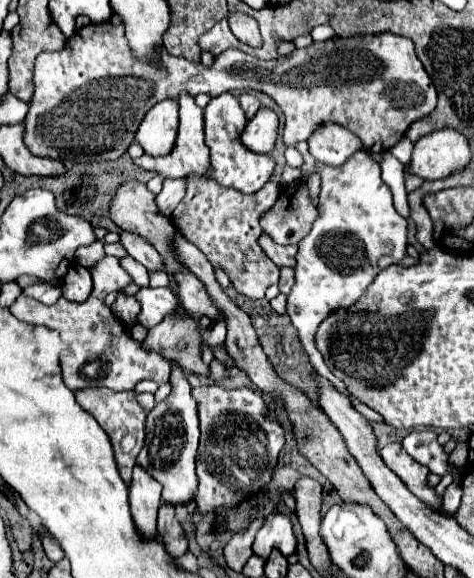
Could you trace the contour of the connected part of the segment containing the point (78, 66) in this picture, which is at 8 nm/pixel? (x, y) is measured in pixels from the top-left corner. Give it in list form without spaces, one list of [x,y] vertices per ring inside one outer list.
[[[110,21],[100,25],[90,23],[78,29],[66,41],[66,47],[62,51],[38,55],[34,85],[36,91],[30,101],[30,111],[24,119],[26,145],[36,155],[76,163],[120,159],[134,141],[134,133],[140,121],[144,119],[146,111],[166,97],[178,99],[180,91],[190,91],[192,95],[206,93],[210,97],[218,97],[222,91],[256,89],[270,95],[280,105],[286,117],[284,143],[288,147],[296,145],[298,141],[306,141],[318,125],[336,121],[342,127],[356,133],[362,139],[366,151],[372,151],[372,145],[376,145],[376,153],[386,153],[388,149],[392,149],[406,135],[408,127],[414,121],[430,115],[436,107],[436,89],[428,73],[424,71],[424,65],[414,53],[412,41],[394,33],[356,35],[346,39],[332,37],[322,43],[314,41],[310,47],[296,49],[290,57],[278,57],[276,61],[262,61],[244,51],[228,49],[214,59],[212,67],[204,67],[182,57],[170,57],[166,51],[160,57],[158,65],[136,61],[130,55],[122,25],[112,25]]]

